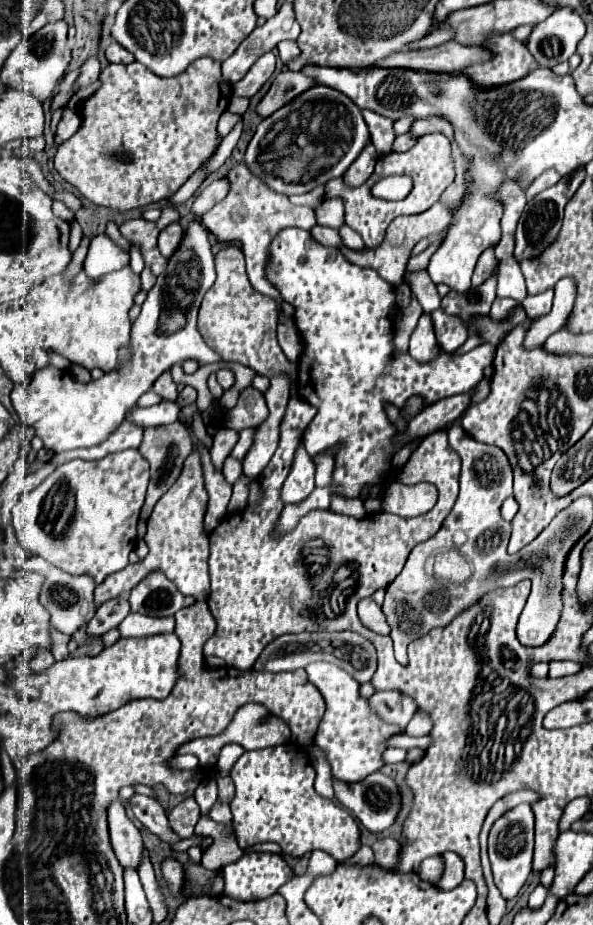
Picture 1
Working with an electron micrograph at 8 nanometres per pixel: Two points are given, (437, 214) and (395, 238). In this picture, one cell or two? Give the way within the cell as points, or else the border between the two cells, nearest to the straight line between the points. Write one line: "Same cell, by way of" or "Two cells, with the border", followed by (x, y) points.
Same cell, by way of (401, 230)

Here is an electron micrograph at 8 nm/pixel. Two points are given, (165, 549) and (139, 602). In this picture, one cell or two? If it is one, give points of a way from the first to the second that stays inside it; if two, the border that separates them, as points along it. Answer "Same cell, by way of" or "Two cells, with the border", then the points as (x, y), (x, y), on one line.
Two cells, with the border (128, 597), (132, 589), (146, 577), (151, 576), (153, 572), (162, 572), (174, 583), (182, 595), (192, 596), (196, 601)

